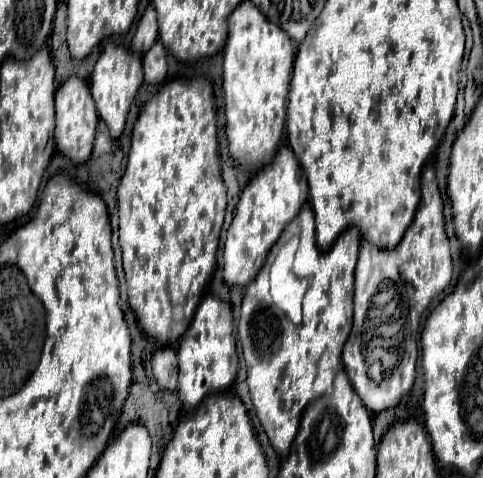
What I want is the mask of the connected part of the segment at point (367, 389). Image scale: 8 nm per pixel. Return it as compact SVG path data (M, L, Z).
M425 165L421 175L421 203L415 213L415 221L407 229L399 247L393 251L385 251L377 249L371 243L361 243L359 249L359 261L355 269L355 319L351 335L343 347L341 359L351 385L355 387L357 395L361 397L365 409L371 415L397 407L401 399L411 391L415 383L415 365L419 357L417 335L421 327L421 317L427 311L427 307L449 287L451 273L453 273L451 251L449 251L449 239L445 235L443 203L435 181L435 169L433 165Z

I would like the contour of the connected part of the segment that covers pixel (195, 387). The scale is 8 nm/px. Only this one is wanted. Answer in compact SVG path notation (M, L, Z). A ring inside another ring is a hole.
M209 295L197 307L195 319L179 343L179 399L187 411L195 411L197 405L213 391L227 389L239 369L239 355L233 337L233 313L231 305Z

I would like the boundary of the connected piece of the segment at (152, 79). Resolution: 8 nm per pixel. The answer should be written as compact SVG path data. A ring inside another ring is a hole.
M157 41L145 55L143 55L143 69L145 69L145 83L161 83L167 75L167 51Z

